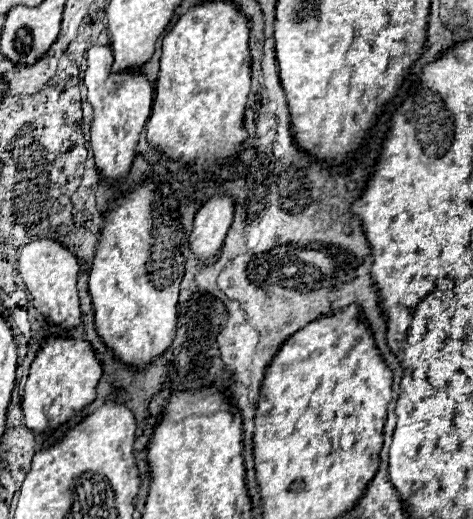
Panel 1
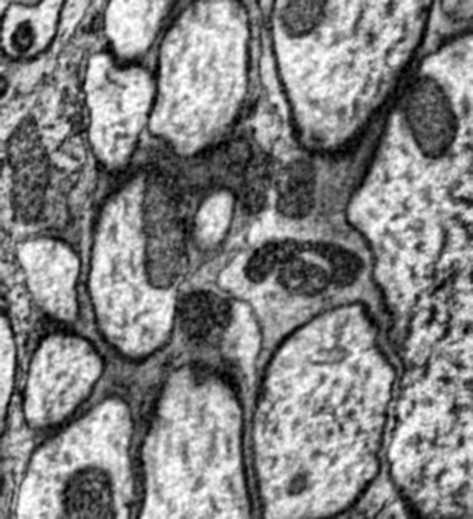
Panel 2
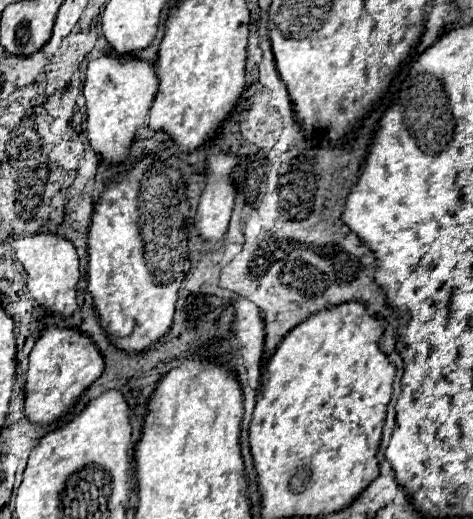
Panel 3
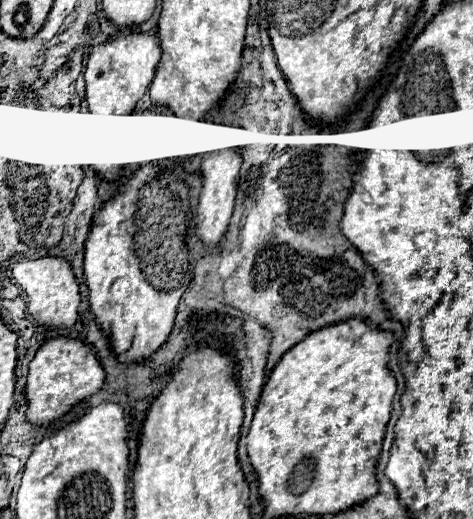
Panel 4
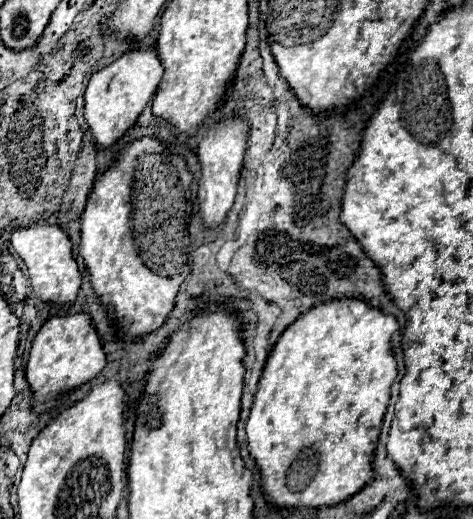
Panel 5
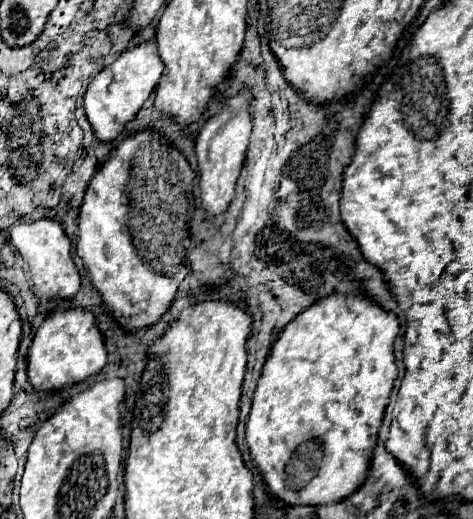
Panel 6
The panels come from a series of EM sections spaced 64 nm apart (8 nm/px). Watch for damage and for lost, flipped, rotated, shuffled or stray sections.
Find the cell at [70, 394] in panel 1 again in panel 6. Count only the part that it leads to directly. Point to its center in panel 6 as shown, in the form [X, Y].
[68, 347]

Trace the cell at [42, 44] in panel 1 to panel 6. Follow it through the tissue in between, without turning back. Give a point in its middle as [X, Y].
[28, 0]

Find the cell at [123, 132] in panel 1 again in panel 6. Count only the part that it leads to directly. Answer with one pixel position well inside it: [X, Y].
[113, 99]

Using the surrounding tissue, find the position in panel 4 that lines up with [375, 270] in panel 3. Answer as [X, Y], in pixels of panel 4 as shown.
[375, 284]

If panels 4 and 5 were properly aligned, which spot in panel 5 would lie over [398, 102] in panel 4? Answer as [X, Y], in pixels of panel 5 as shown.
[398, 116]

